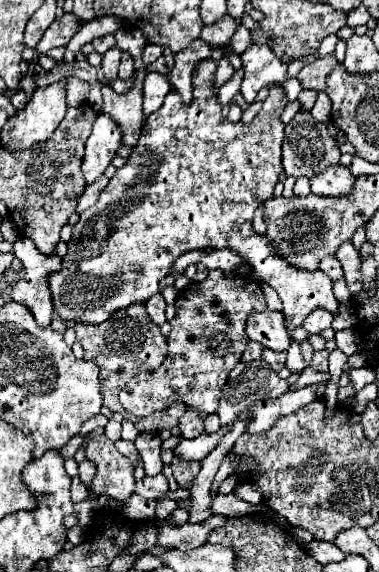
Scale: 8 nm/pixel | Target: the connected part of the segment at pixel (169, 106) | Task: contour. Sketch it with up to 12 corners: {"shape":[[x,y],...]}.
{"shape":[[217,64],[171,92],[49,276],[63,320],[149,300],[185,252],[229,248],[289,334],[331,278],[251,228],[285,108],[227,122]]}

